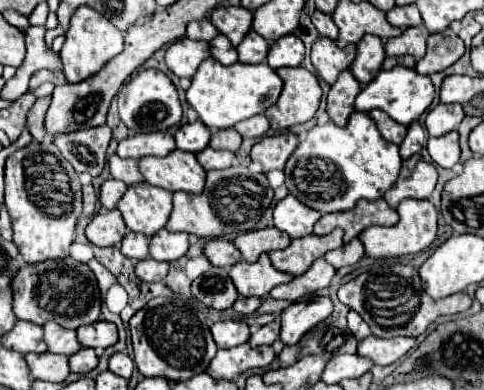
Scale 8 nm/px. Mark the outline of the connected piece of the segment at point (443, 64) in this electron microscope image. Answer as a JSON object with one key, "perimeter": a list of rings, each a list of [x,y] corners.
{"perimeter":[[[452,30],[430,34],[426,44],[428,44],[426,56],[418,60],[414,68],[418,74],[428,76],[434,72],[442,72],[464,54],[464,42]]]}

